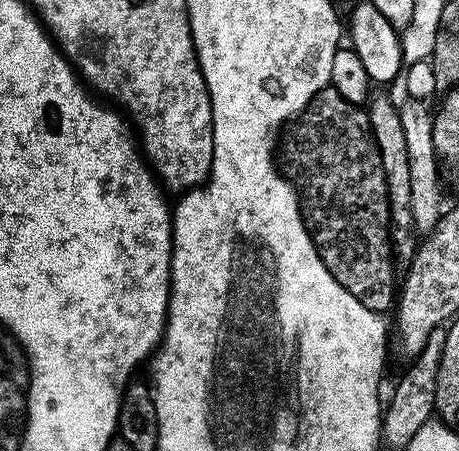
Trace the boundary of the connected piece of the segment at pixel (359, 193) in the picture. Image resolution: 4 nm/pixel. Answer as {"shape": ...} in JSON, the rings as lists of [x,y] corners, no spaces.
{"shape":[[[330,86],[315,94],[308,108],[296,117],[289,130],[279,164],[293,186],[297,201],[301,203],[301,217],[309,229],[313,245],[317,247],[317,258],[323,261],[329,273],[350,294],[359,298],[363,306],[367,306],[367,310],[388,313],[388,308],[390,311],[395,304],[389,191],[385,185],[381,155],[373,141],[373,130],[369,126],[368,111],[350,100],[345,100]]]}

